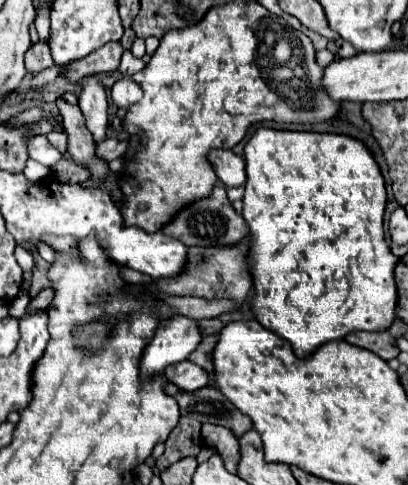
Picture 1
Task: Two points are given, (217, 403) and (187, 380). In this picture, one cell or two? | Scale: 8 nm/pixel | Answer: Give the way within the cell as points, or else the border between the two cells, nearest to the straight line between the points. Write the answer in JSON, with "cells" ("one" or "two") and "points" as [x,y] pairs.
{"cells":"two","points":[[169,383],[176,384],[185,392],[195,392],[195,390],[200,390],[211,384]]}

